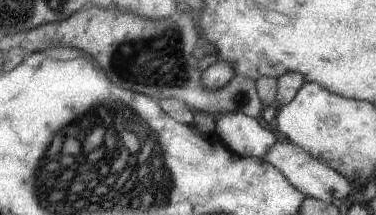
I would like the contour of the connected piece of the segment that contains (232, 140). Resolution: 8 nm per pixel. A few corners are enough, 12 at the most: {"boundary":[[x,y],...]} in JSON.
{"boundary":[[217,116],[214,132],[238,156],[264,159],[276,141],[261,118]]}

